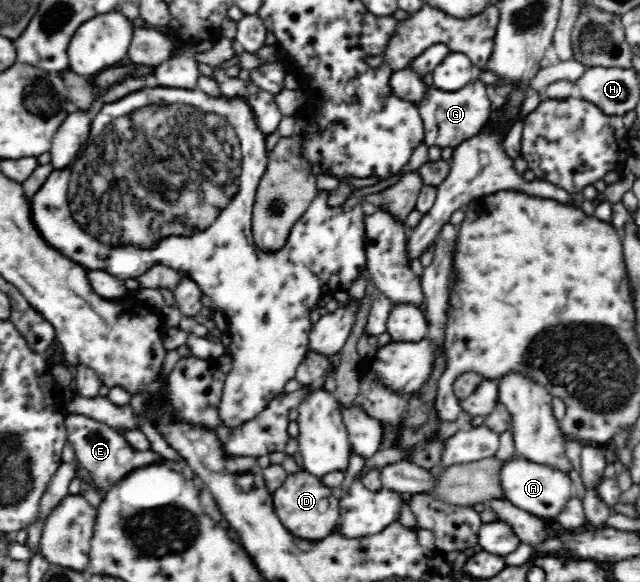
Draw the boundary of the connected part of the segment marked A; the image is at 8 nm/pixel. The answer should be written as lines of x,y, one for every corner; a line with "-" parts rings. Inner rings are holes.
514,457
511,461
505,461
500,478
506,499
514,506
549,522
556,520
558,514
568,504
568,500
575,496
568,473
555,466
538,464
526,458

